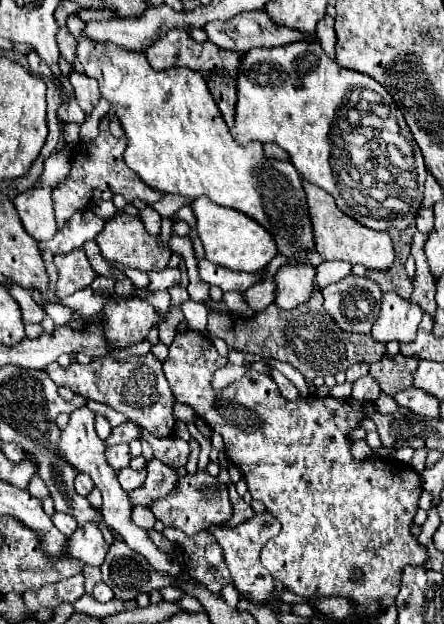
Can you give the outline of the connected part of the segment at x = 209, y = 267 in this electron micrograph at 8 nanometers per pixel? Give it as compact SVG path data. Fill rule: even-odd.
M208 260L198 262L200 268L200 278L208 282L210 286L220 286L224 292L226 290L248 290L250 286L258 284L262 280L262 272L234 272L226 270L222 266L214 266Z

